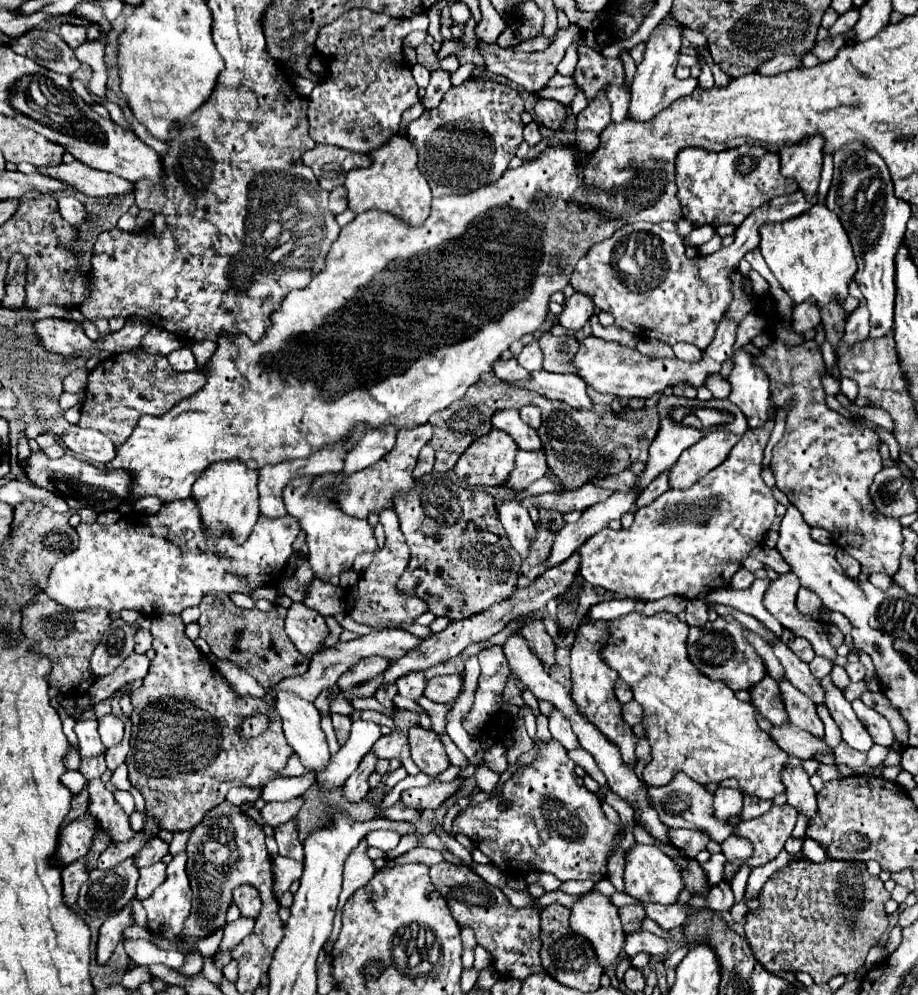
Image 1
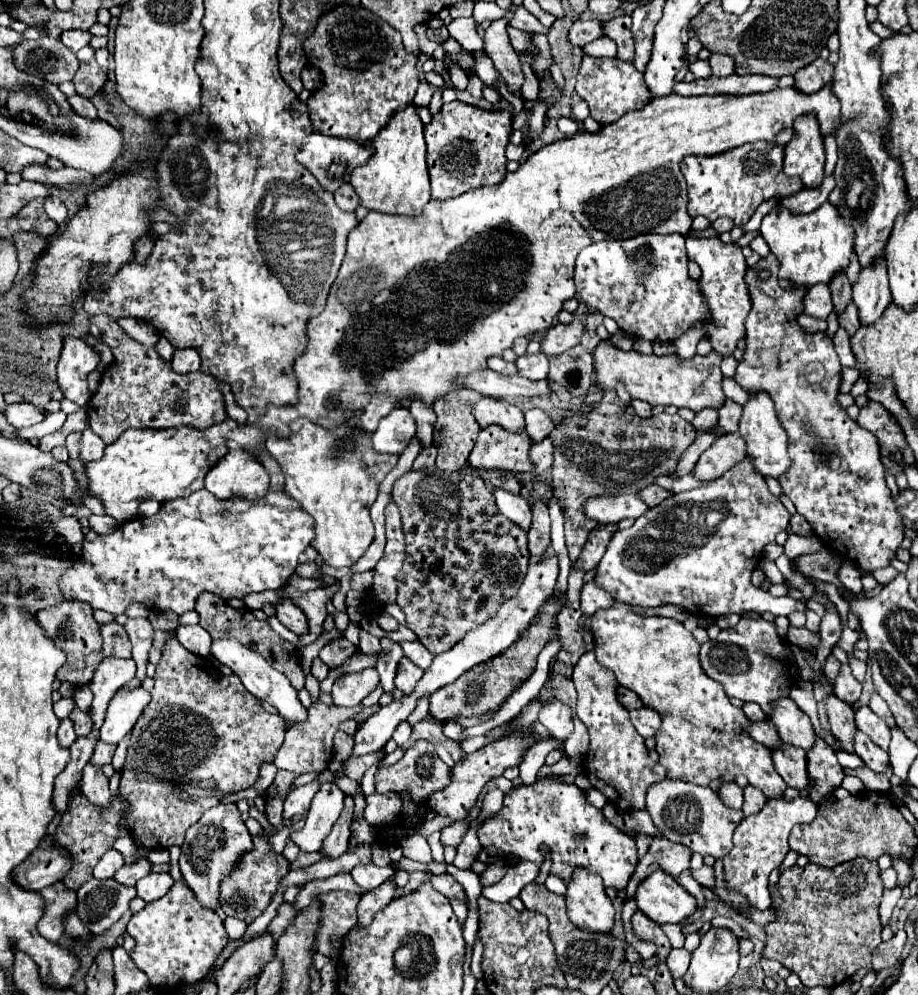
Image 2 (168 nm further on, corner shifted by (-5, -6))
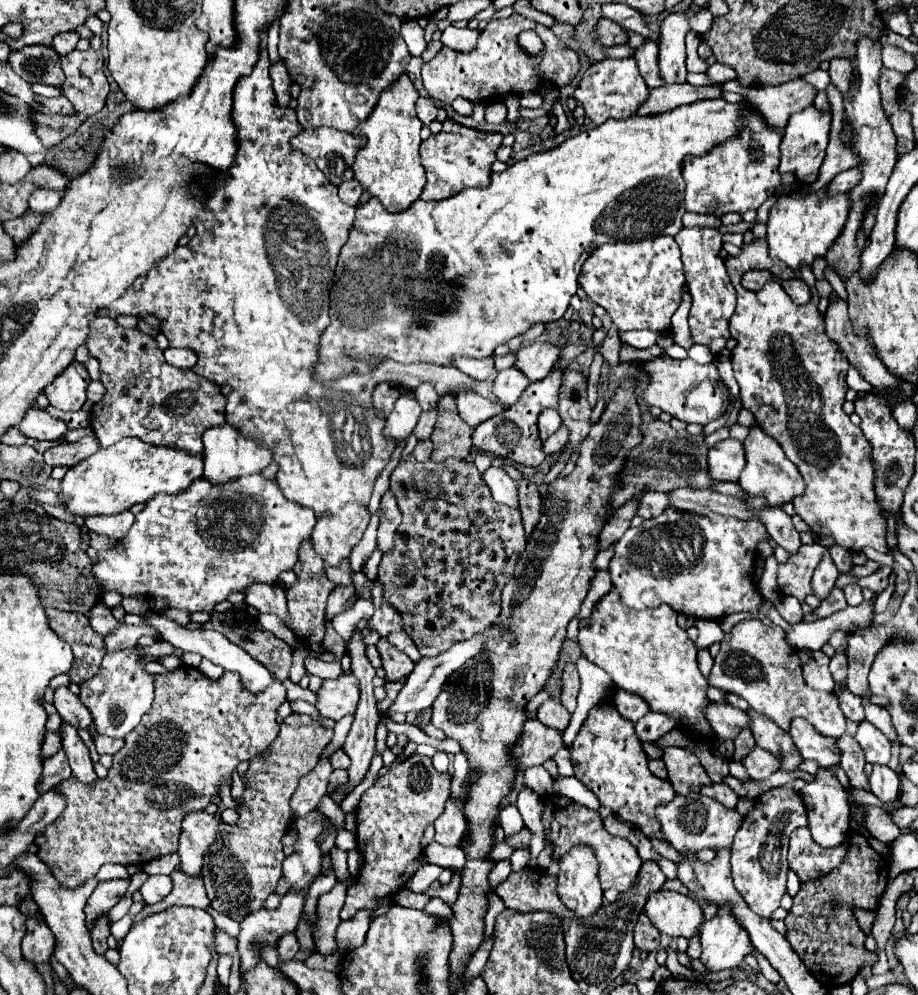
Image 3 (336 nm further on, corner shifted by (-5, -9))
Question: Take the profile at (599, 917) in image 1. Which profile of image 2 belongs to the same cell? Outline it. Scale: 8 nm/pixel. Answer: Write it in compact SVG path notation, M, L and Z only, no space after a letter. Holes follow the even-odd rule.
M577 869L567 885L565 901L567 915L575 927L611 933L615 909L611 905L611 899L605 895L601 877L589 873L587 869Z

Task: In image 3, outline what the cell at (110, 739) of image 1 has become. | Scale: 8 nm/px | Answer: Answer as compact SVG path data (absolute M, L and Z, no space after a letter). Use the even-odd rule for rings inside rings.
M135 648L105 654L99 674L81 684L79 698L91 710L97 732L103 736L125 738L153 704L153 676L143 670L143 666L137 662L139 658L141 656Z

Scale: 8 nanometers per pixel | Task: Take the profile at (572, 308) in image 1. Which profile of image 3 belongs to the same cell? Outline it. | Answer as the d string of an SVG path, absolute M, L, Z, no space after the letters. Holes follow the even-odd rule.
M553 342L527 344L517 352L515 368L521 368L521 372L525 372L533 382L543 380L557 364L559 352L561 352L559 344Z

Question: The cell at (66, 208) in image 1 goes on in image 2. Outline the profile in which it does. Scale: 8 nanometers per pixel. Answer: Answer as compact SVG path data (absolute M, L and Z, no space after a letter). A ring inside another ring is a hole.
M47 197L45 205L43 205L45 213L49 219L53 219L57 225L63 225L67 221L67 207L63 205L63 201L59 197Z

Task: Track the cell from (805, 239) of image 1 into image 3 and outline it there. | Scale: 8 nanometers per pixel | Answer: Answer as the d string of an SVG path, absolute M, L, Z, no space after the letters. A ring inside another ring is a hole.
M825 190L815 194L789 194L781 198L769 212L767 242L769 254L783 260L789 268L799 270L803 264L811 266L817 258L823 258L835 240L841 236L849 216L847 194L827 196Z

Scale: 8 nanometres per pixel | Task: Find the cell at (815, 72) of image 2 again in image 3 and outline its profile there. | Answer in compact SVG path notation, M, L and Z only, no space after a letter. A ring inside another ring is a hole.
M803 78L765 88L741 88L737 80L727 80L723 82L723 88L727 92L741 92L751 104L757 104L771 128L783 128L793 112L801 112L803 108L811 106L817 96L817 88Z

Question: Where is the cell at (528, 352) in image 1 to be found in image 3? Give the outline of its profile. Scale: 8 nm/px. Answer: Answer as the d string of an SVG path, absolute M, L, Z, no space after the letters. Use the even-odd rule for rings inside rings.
M505 368L497 374L497 380L495 380L495 396L501 404L505 406L511 406L519 400L519 396L523 394L523 390L529 386L529 378L517 370L517 368Z

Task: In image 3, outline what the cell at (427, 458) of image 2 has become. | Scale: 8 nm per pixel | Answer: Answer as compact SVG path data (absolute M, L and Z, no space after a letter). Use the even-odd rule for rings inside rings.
M427 438L427 440L421 440L421 442L415 446L413 456L415 456L417 462L425 462L425 460L431 458L431 452L433 452L433 444L431 444L431 440Z

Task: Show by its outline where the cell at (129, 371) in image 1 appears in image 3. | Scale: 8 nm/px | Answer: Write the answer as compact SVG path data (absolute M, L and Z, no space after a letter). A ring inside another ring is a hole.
M97 316L89 324L87 348L101 362L99 380L107 388L103 400L93 404L89 418L101 446L111 446L125 436L137 436L149 444L177 446L199 454L203 452L203 432L225 424L227 402L217 384L197 376L193 370L169 366L155 338L141 330L127 330L113 318Z

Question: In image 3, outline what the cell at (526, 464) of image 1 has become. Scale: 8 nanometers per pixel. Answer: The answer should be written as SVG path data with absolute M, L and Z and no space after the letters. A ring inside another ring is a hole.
M561 426L553 436L549 436L545 442L543 442L543 452L547 456L553 456L553 454L559 454L563 450L563 446L567 444L567 438L569 438L569 430L565 426Z

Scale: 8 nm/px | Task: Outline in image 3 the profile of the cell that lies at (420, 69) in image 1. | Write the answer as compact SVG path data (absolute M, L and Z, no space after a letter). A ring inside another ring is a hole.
M421 96L419 100L417 100L417 116L421 118L421 122L423 124L429 124L431 120L435 120L435 116L437 116L437 106L435 106L435 102L427 96Z

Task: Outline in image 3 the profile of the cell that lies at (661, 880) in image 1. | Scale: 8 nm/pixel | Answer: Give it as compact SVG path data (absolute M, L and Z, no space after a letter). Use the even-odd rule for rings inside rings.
M671 890L651 892L645 904L645 914L661 934L673 938L695 936L703 922L699 904L693 898Z

